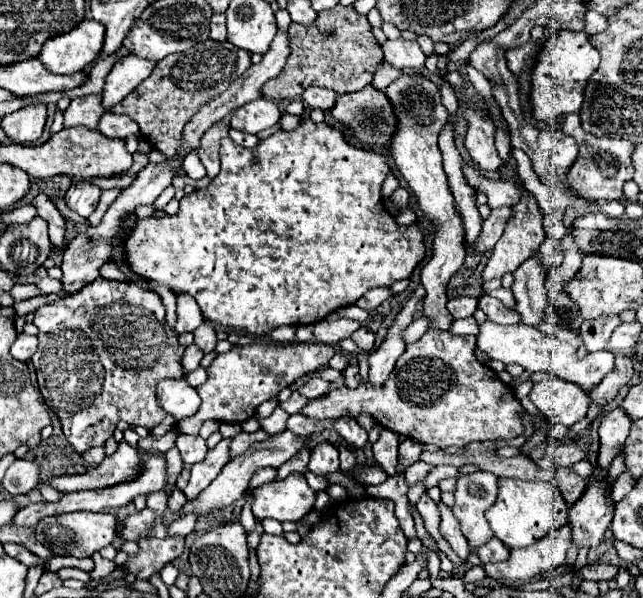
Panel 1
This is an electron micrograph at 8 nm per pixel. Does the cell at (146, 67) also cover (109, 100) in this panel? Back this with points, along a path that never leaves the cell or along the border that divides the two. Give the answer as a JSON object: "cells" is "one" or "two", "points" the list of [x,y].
{"cells":"one","points":[[121,75]]}

